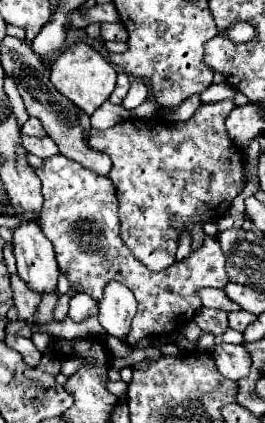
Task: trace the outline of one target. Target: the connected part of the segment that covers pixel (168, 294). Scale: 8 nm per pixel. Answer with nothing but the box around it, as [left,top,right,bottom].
[36,155,228,345]

